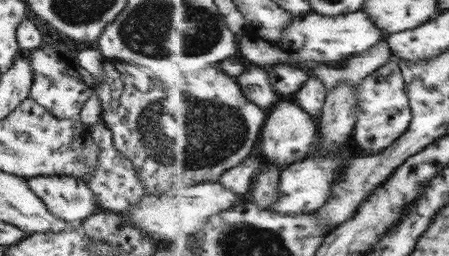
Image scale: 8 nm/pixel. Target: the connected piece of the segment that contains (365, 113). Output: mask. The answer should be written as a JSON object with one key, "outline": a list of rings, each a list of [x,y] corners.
{"outline":[[[390,59],[356,88],[362,112],[353,141],[361,153],[371,156],[383,154],[410,130],[414,120],[404,71],[396,59]]]}

